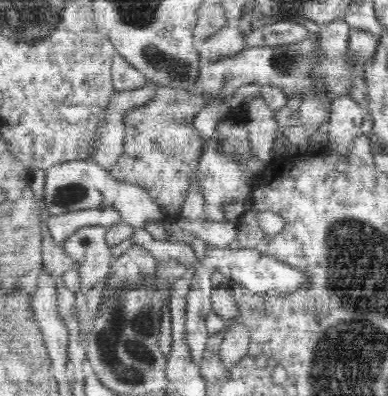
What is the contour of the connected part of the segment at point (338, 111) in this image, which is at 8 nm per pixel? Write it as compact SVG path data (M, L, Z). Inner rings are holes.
M350 94L334 96L328 109L329 153L346 156L352 141L364 133L365 112Z

